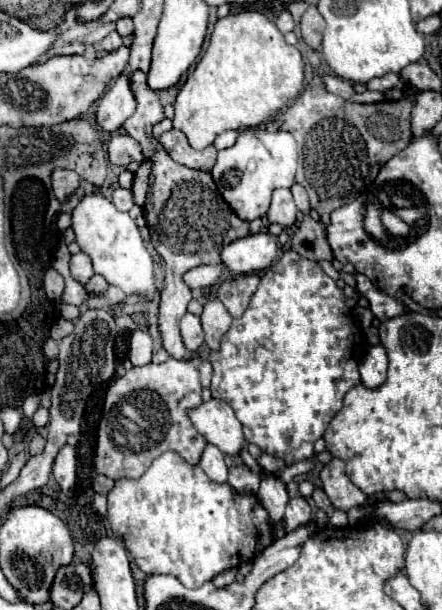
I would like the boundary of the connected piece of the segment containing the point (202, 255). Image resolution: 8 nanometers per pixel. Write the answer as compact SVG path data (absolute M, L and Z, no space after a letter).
M131 72L131 90L137 100L137 110L123 124L129 136L133 136L145 154L145 160L153 160L153 170L149 176L149 192L145 204L145 218L151 232L151 242L155 250L165 260L165 286L161 290L161 306L159 306L159 330L163 336L163 348L173 358L187 358L189 352L179 334L179 320L187 312L187 304L193 298L189 286L183 282L183 274L195 266L203 264L219 264L219 252L249 234L249 224L237 218L237 214L223 202L217 192L217 186L209 172L191 170L171 160L167 152L163 152L161 144L153 138L153 124L161 122L163 106L157 94L147 86L147 78L143 72Z

